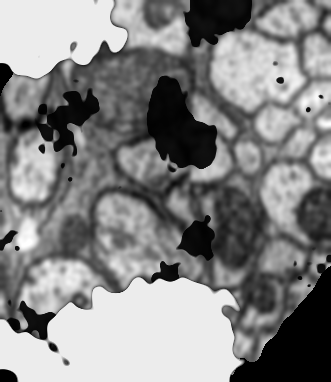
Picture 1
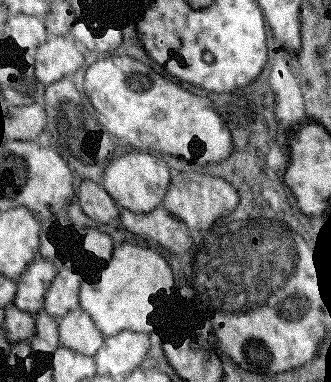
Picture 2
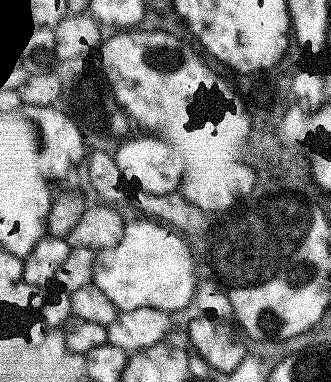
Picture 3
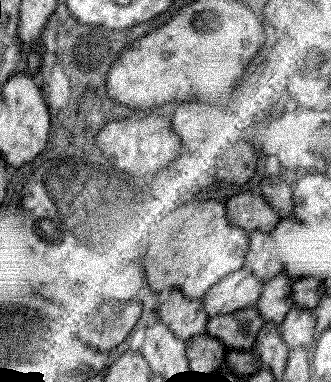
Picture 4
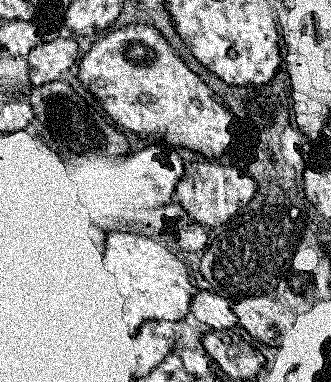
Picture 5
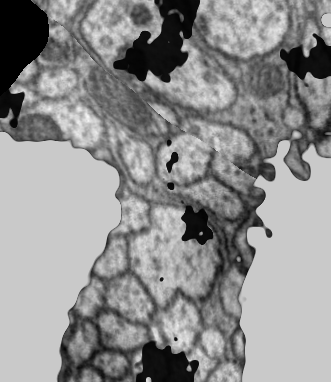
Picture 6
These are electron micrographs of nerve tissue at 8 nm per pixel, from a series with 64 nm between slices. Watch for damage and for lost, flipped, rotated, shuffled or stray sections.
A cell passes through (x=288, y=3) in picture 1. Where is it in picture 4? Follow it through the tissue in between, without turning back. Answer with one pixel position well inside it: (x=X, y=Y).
(x=184, y=318)

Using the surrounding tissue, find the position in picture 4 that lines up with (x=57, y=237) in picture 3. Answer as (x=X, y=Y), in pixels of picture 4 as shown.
(x=286, y=223)

